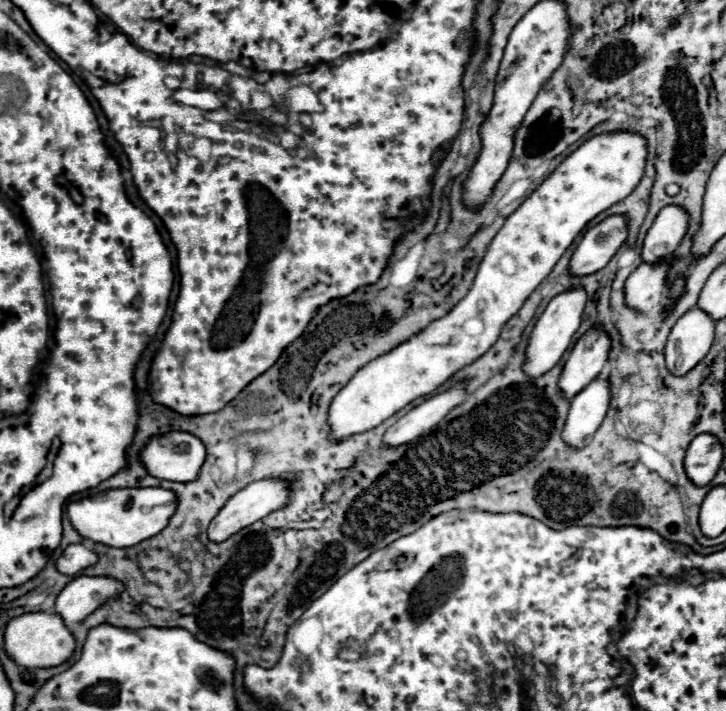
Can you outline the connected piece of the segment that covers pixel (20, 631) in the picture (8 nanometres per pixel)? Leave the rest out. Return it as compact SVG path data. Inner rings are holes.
M48 612L22 614L8 622L4 634L4 650L6 654L22 668L52 668L70 660L76 648L76 640L72 632L66 628L62 616Z

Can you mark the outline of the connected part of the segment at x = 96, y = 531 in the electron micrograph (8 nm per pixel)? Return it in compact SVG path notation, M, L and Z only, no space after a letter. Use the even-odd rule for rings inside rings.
M118 488L96 496L70 502L68 516L72 526L88 540L112 548L128 548L160 534L178 508L178 496L166 488Z

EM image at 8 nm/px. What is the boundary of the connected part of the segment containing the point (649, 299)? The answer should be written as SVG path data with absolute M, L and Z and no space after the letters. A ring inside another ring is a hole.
M672 260L640 264L626 280L626 304L640 312L656 312L664 300Z

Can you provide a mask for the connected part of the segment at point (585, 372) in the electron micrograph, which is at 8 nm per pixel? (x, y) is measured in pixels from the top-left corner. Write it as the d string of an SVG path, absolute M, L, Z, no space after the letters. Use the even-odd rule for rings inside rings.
M594 326L580 336L564 364L564 372L558 382L564 396L574 398L604 370L610 348L610 336L602 326Z

